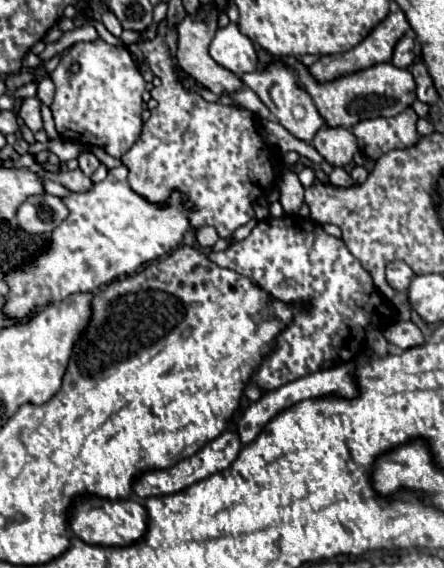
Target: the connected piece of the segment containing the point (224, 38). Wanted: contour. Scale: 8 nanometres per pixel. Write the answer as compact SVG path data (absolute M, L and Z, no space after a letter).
M229 22L229 26L215 32L209 52L217 64L235 72L237 76L257 68L257 48L245 34L239 32L235 22Z

